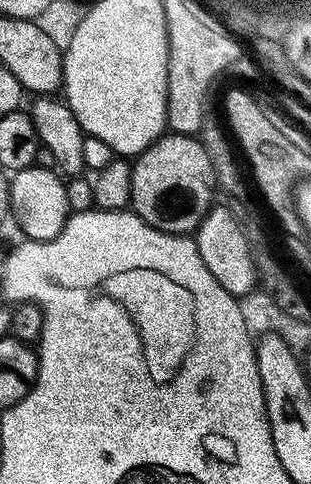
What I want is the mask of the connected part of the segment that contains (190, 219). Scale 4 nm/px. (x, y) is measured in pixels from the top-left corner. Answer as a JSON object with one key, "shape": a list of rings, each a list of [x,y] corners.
{"shape":[[[166,132],[157,141],[152,142],[144,152],[132,159],[131,165],[131,209],[147,224],[159,228],[168,234],[192,235],[208,212],[215,205],[213,193],[218,193],[217,174],[213,157],[204,146],[200,137],[191,134]]]}

